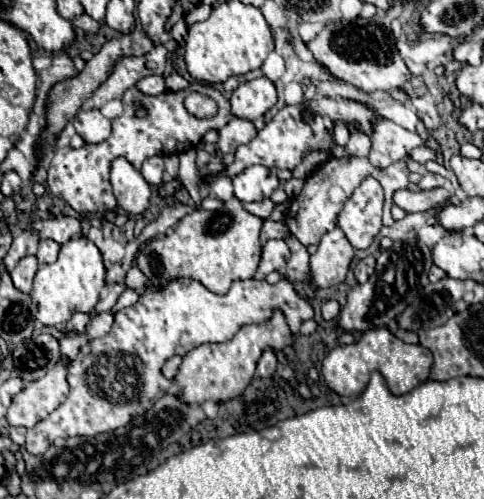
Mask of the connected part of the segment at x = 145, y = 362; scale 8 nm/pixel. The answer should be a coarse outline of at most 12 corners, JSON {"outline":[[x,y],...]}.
{"outline":[[193,279],[145,289],[67,361],[69,397],[27,429],[99,435],[147,413],[161,367],[281,309],[313,317],[281,279],[217,295]]}

